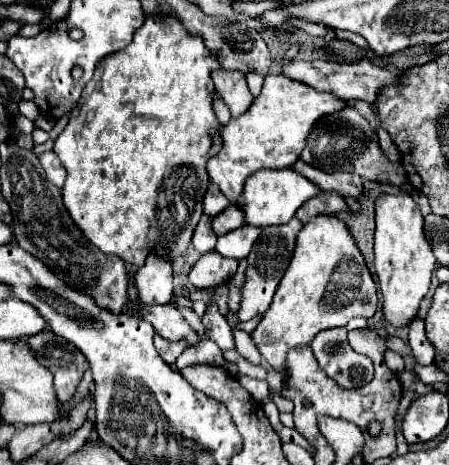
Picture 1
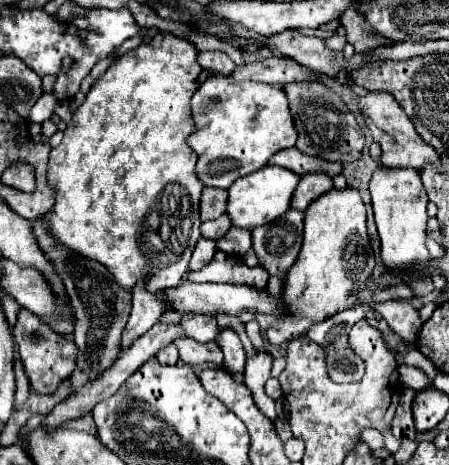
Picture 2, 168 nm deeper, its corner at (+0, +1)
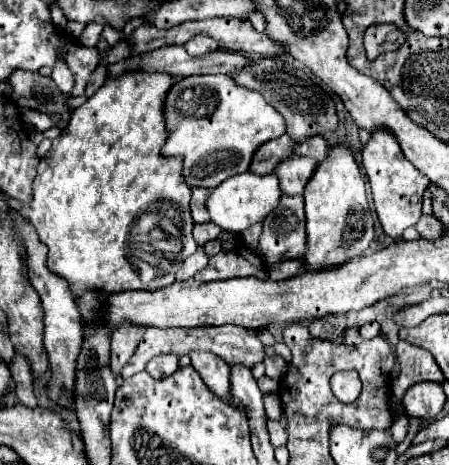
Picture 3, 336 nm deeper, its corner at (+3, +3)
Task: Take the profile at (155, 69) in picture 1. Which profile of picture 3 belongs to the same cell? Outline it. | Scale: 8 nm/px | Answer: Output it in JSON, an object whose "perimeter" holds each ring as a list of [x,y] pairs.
{"perimeter":[[[126,73],[126,77],[116,77],[114,81],[106,81],[84,105],[76,107],[70,119],[70,125],[52,141],[52,149],[46,153],[46,157],[38,163],[38,175],[34,179],[34,191],[32,201],[28,205],[7,197],[8,205],[16,209],[38,233],[38,239],[48,247],[48,259],[46,265],[52,273],[64,277],[70,285],[72,297],[82,297],[86,291],[104,291],[108,293],[120,293],[122,289],[142,289],[142,291],[156,291],[164,289],[174,283],[176,269],[182,265],[190,253],[198,249],[196,241],[192,239],[192,217],[190,217],[190,189],[182,181],[182,157],[162,157],[160,149],[166,141],[166,125],[162,121],[162,99],[166,95],[166,89],[170,89],[170,83],[174,83],[172,77],[166,77],[164,73]]]}

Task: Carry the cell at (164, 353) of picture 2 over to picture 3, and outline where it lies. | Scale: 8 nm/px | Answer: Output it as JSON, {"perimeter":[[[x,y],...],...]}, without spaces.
{"perimeter":[[[162,355],[162,357],[154,357],[154,361],[150,361],[146,365],[146,371],[154,377],[154,379],[164,379],[174,375],[180,369],[178,365],[178,357],[174,355]]]}

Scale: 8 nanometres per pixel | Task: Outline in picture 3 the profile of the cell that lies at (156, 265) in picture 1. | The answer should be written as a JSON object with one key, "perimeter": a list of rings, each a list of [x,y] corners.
{"perimeter":[[[120,325],[118,331],[112,333],[112,357],[110,357],[110,369],[112,373],[118,377],[122,367],[128,363],[128,359],[134,355],[142,335],[146,329],[138,327],[138,329],[130,329],[130,325]]]}

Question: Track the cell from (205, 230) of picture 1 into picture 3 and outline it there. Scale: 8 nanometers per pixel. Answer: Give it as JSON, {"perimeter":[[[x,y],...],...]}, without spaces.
{"perimeter":[[[198,249],[194,255],[190,255],[184,263],[182,263],[182,267],[180,267],[180,271],[176,273],[176,279],[178,281],[186,281],[186,279],[192,279],[200,269],[204,269],[208,265],[208,257],[206,257],[206,253],[202,251],[202,249]]]}

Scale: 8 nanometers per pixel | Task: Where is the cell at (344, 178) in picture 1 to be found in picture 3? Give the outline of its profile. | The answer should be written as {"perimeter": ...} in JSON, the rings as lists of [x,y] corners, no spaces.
{"perimeter":[[[284,133],[282,137],[276,137],[272,141],[266,141],[262,143],[254,157],[252,157],[252,163],[250,163],[250,171],[256,173],[256,175],[268,175],[274,171],[274,167],[278,165],[278,161],[290,157],[290,149],[292,149],[292,139]]]}

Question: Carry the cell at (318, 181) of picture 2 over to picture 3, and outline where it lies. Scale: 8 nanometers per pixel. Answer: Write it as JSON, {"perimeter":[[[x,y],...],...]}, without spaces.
{"perimeter":[[[288,157],[280,161],[274,173],[278,175],[278,181],[282,181],[282,193],[302,195],[316,167],[318,167],[318,161],[312,157]]]}

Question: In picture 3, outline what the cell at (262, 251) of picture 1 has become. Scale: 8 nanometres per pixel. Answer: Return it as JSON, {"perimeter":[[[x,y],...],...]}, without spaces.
{"perimeter":[[[282,195],[278,207],[266,217],[258,253],[266,263],[302,259],[306,253],[306,217],[302,195]]]}

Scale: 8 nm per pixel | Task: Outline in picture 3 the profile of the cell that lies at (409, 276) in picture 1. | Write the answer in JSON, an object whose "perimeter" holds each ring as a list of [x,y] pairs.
{"perimeter":[[[376,129],[370,135],[370,141],[362,149],[360,163],[366,171],[382,229],[386,235],[398,239],[406,227],[418,223],[418,219],[422,215],[422,195],[430,187],[430,179],[424,173],[420,173],[404,157],[396,135],[388,129]]]}

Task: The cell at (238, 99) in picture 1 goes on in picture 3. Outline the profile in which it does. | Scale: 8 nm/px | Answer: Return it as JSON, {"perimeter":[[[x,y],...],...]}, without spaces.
{"perimeter":[[[196,35],[196,37],[192,37],[184,47],[186,47],[186,51],[188,51],[190,55],[202,55],[202,53],[208,53],[208,51],[218,49],[218,43],[216,43],[212,37]]]}

